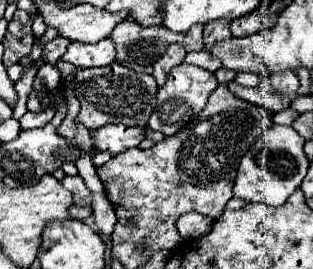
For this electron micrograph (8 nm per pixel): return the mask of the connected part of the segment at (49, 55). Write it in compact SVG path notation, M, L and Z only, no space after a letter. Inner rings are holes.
M57 36L55 40L51 40L51 42L45 46L45 50L43 50L43 58L45 58L49 64L55 64L55 62L65 54L65 48L67 48L69 44L71 44L71 40Z

